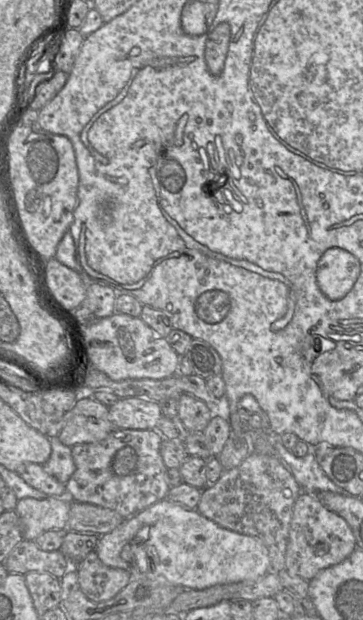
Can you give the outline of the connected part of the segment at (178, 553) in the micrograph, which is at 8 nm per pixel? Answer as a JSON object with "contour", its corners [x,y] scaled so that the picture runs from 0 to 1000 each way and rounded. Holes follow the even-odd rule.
{"contour":[[[449,805],[444,808],[435,808],[427,813],[416,815],[413,818],[397,821],[394,824],[355,835],[344,835],[344,839],[322,852],[317,852],[311,856],[295,861],[281,863],[273,868],[262,884],[262,890],[267,892],[273,902],[281,905],[287,911],[309,916],[333,916],[355,921],[361,926],[361,937],[383,935],[383,934],[435,934],[435,935],[452,935],[477,945],[507,947],[512,950],[529,950],[529,952],[559,952],[592,944],[642,942],[642,940],[658,940],[667,937],[702,937],[747,921],[747,906],[741,900],[738,885],[713,868],[700,865],[658,861],[636,855],[612,852],[603,847],[598,847],[592,842],[556,832],[540,823],[540,819],[521,821],[501,816],[499,813],[474,810],[463,805]],[[397,852],[408,853],[405,871],[397,876],[383,876],[380,871],[375,873],[375,866],[380,863],[380,858]],[[366,877],[377,877],[386,884],[394,884],[402,890],[405,905],[408,905],[408,919],[397,924],[383,923],[375,915],[372,897],[366,894]]]}

